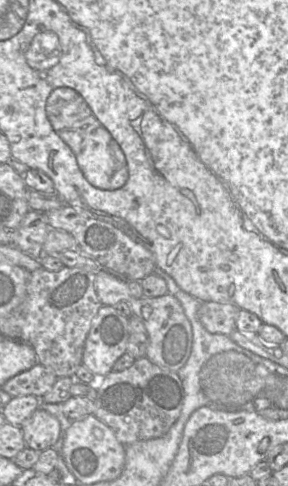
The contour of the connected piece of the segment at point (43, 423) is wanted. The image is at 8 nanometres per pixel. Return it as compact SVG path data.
M39 407L21 425L26 447L42 452L52 447L60 436L58 419Z

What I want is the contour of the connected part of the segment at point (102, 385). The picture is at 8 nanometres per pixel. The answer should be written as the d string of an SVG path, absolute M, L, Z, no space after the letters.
M146 356L135 359L134 363L122 371L111 371L99 379L96 391L94 414L108 425L123 445L164 436L178 419L184 402L182 381L176 372L163 369L152 363Z

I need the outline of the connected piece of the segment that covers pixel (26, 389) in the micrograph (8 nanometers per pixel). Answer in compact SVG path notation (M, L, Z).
M37 363L32 368L7 380L1 389L12 397L34 395L42 398L51 390L57 378L51 370Z

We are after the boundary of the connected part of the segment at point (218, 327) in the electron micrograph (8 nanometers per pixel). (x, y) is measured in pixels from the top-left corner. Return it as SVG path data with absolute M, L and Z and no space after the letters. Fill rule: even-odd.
M203 302L198 319L210 333L230 335L236 330L236 319L241 309L230 303Z

